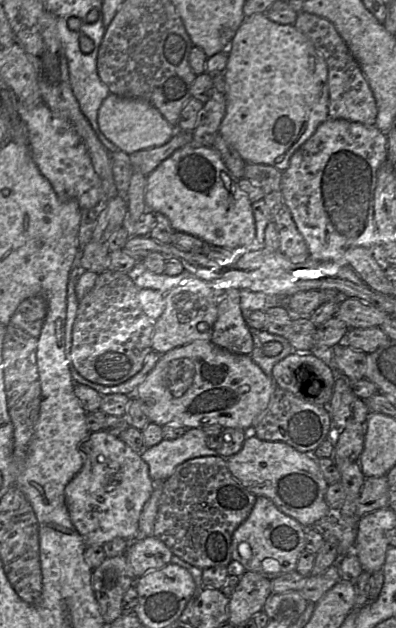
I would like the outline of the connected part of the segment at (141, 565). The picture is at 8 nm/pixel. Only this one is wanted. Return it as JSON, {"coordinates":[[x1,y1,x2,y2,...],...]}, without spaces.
{"coordinates":[[153,536,129,542,124,555,136,578,165,567,173,556,169,548]]}

